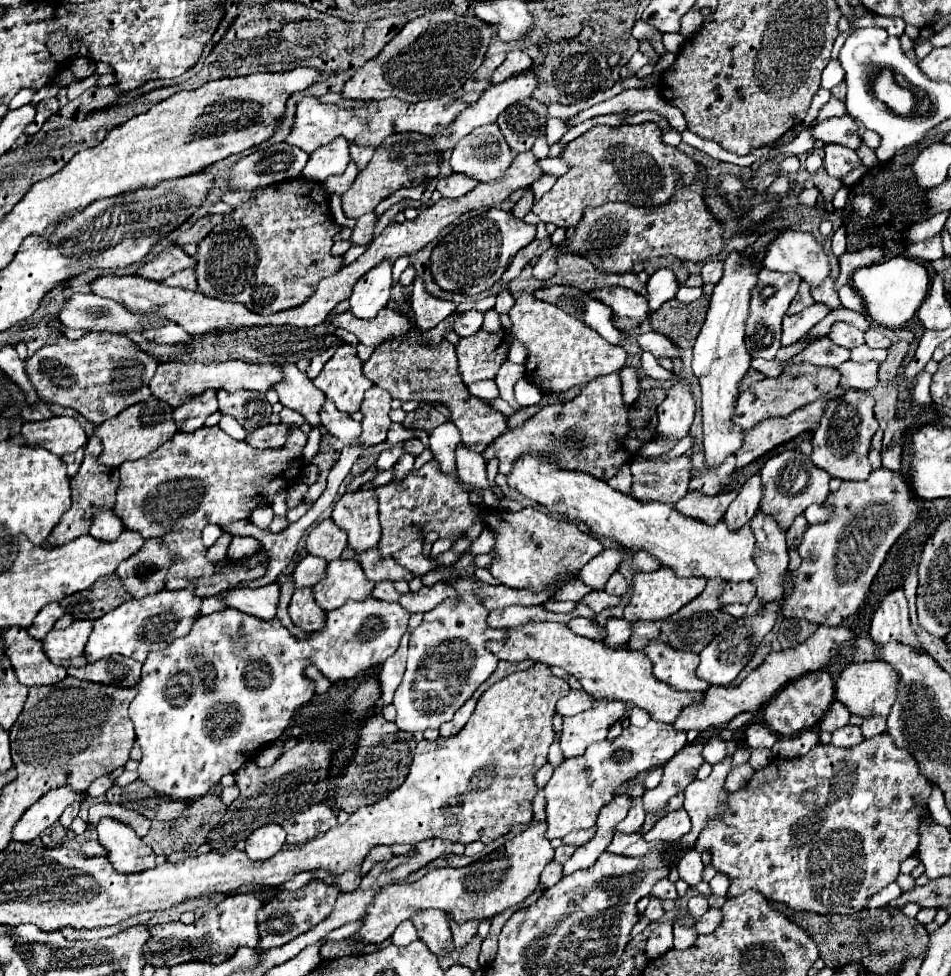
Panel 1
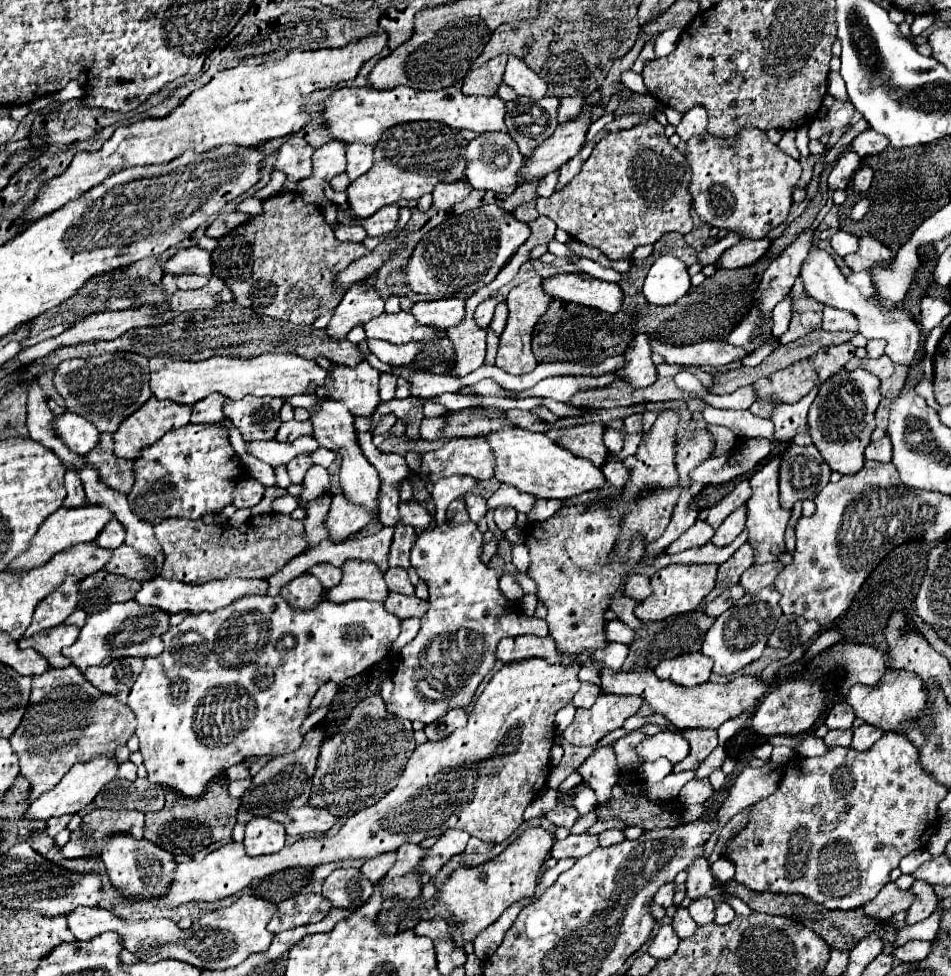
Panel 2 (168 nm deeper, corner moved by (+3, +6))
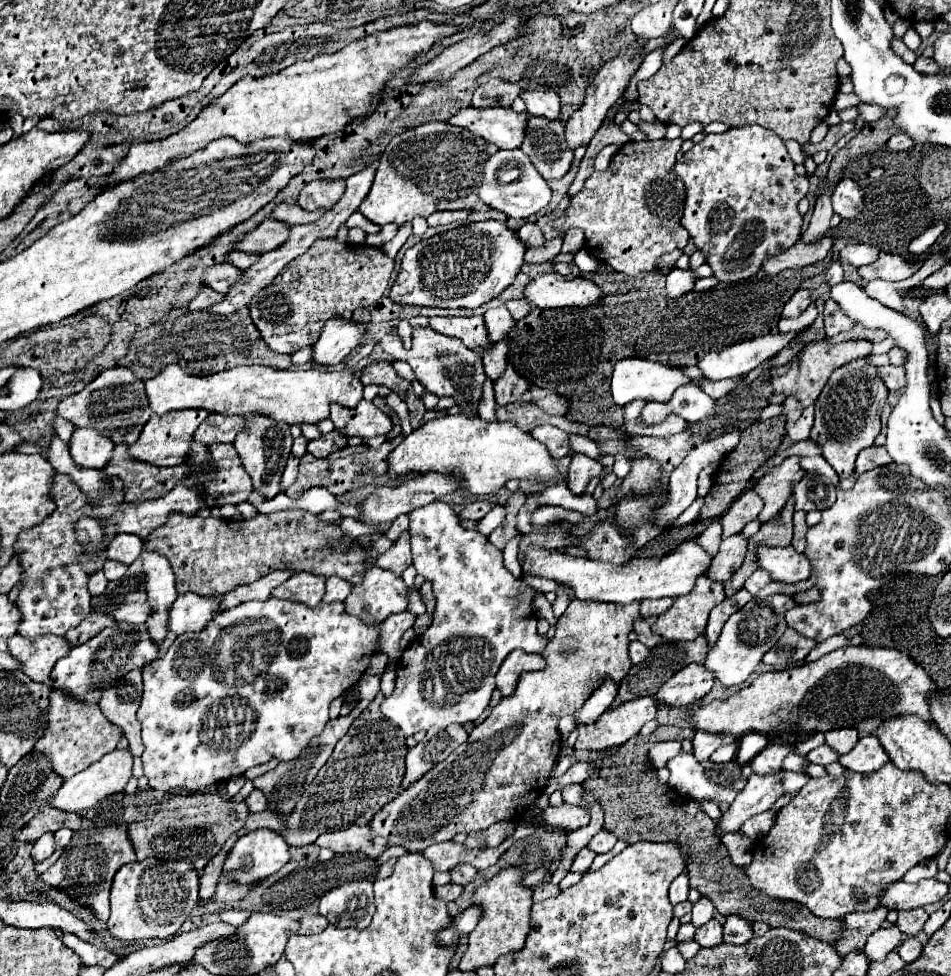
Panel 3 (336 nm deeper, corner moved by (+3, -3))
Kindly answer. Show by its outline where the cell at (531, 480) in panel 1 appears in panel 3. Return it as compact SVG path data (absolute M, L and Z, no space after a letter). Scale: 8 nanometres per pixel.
M463 414L443 416L425 422L425 426L413 430L389 456L389 478L427 472L459 476L463 490L473 496L487 496L499 492L507 480L557 480L559 470L553 464L547 448L531 434L519 430L511 422L485 422L481 418L465 418Z

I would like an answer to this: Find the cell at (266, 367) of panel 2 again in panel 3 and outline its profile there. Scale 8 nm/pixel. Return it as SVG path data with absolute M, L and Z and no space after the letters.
M179 366L165 368L163 374L145 382L145 392L149 406L155 414L167 414L179 408L203 408L209 412L225 414L225 416L253 416L261 414L285 424L317 424L329 418L329 406L339 404L345 408L355 408L363 400L363 384L359 378L353 376L351 370L341 372L321 372L321 370L277 370L269 366L237 366L231 370L223 370L211 376L189 376Z

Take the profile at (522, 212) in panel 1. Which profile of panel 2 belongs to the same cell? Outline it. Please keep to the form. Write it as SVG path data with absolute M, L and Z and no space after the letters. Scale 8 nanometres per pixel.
M529 201L529 203L525 203L525 205L521 205L521 207L517 207L515 211L513 211L513 215L515 215L515 219L519 219L519 221L523 221L523 223L529 223L529 221L533 221L533 219L537 219L537 209L535 209L535 201Z

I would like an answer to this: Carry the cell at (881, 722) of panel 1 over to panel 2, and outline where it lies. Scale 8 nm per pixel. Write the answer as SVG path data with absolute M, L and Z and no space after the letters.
M863 723L863 725L855 727L851 747L857 749L857 751L867 751L881 735L883 735L883 731L879 731L877 727L873 727L873 725L869 725L869 723Z

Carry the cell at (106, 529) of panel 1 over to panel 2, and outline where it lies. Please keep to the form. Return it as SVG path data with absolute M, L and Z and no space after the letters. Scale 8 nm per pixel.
M111 519L111 523L107 523L103 527L103 531L99 531L99 535L95 537L95 543L99 547L107 547L107 549L115 549L123 543L123 525L115 519Z

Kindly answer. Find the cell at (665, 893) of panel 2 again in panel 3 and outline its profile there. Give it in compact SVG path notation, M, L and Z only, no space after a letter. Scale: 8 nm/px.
M683 872L671 882L669 900L671 900L671 904L679 904L679 902L685 902L687 896L689 896L689 876Z

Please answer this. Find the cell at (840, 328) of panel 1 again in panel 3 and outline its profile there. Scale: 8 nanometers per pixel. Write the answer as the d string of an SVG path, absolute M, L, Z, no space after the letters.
M831 298L825 302L823 316L825 316L825 332L827 332L829 338L835 336L835 334L839 334L839 332L845 332L845 330L851 330L853 328L853 320Z

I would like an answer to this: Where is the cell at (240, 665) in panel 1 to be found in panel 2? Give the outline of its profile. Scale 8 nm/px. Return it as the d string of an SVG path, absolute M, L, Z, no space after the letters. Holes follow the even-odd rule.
M251 595L251 599L237 599L235 603L223 607L223 609L217 609L213 613L187 615L183 623L179 623L177 627L171 627L167 633L163 633L163 643L165 643L163 653L157 655L157 657L147 657L145 659L145 667L139 673L135 685L133 685L131 693L129 693L129 699L127 699L127 705L131 707L131 711L137 717L137 731L135 731L135 735L139 737L139 743L141 743L139 751L143 753L143 759L145 759L143 765L147 767L147 779L151 783L159 783L163 787L179 791L181 795L199 797L199 795L205 793L207 783L213 777L221 775L223 771L227 771L229 767L233 767L237 763L247 761L249 757L267 755L267 753L283 755L287 751L295 751L301 745L299 727L301 727L301 723L307 717L309 701L317 693L317 689L325 681L341 683L343 679L355 677L361 671L377 665L385 655L389 655L393 641L399 637L399 625L401 625L401 619L397 615L389 613L383 607L383 603L355 599L355 601L347 601L347 603L337 605L337 603L331 603L331 601L323 599L315 609L301 611L301 609L291 609L281 595L277 595L277 597L269 597L269 595L267 597L255 597L255 595ZM287 635L293 637L293 641L295 641L291 647L285 645L285 637Z

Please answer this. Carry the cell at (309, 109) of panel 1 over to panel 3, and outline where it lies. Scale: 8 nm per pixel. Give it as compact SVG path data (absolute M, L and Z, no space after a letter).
M473 106L463 108L449 122L477 136L483 136L489 144L497 144L503 150L521 148L529 114L515 112L511 108L485 108L477 110Z

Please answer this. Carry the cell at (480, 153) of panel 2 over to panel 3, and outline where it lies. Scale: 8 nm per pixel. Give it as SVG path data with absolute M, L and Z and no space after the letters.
M499 150L485 164L485 178L479 188L479 198L491 208L521 220L541 212L551 202L551 188L523 150Z

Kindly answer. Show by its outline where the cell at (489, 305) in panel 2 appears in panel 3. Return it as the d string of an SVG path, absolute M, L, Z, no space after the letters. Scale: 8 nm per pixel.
M499 306L485 312L485 324L491 334L491 342L501 342L515 328L517 322L505 306Z

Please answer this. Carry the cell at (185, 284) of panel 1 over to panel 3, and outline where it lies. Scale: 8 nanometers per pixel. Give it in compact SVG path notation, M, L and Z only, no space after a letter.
M205 288L197 298L193 298L189 302L189 310L207 310L207 308L211 308L213 304L217 304L221 300L223 300L223 294L215 292L211 288Z

